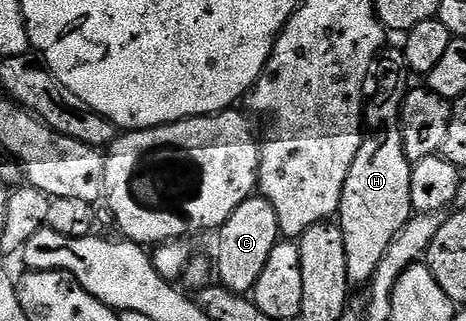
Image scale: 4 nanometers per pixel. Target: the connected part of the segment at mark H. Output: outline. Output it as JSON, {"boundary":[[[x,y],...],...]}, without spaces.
{"boundary":[[[383,49],[375,58],[362,85],[364,133],[360,152],[356,152],[348,180],[344,180],[344,192],[340,196],[336,215],[336,224],[344,236],[348,280],[354,288],[365,287],[374,279],[376,268],[380,268],[380,260],[384,260],[392,240],[396,240],[415,213],[412,204],[412,163],[402,143],[402,105],[412,78],[401,49],[390,49]]]}

